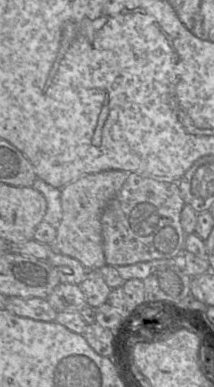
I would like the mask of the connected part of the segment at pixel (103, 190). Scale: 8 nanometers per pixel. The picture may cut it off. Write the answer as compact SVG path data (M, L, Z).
M107 170L89 174L60 189L62 219L56 228L57 234L52 244L55 251L78 260L87 270L100 270L106 265L101 216L122 188L128 173L131 172Z

